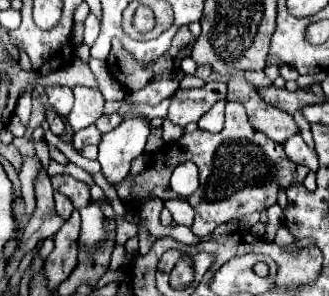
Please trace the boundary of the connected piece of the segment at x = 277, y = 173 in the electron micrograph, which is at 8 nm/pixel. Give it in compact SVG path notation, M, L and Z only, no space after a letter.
M229 101L225 107L225 127L221 133L209 133L203 129L183 133L175 143L159 149L139 175L127 175L115 185L119 199L125 205L141 205L143 201L155 197L161 201L173 199L173 191L169 187L173 163L185 161L193 161L199 167L201 185L193 195L187 197L195 209L195 223L191 229L197 237L209 237L211 231L225 221L235 221L241 215L263 211L265 207L275 205L279 185L289 187L291 183L301 183L309 173L307 167L285 157L283 145L275 143L249 123L241 103Z

